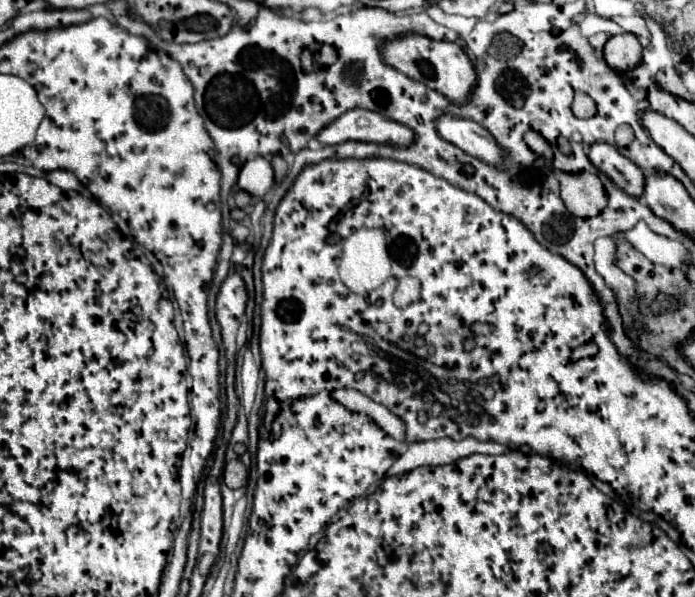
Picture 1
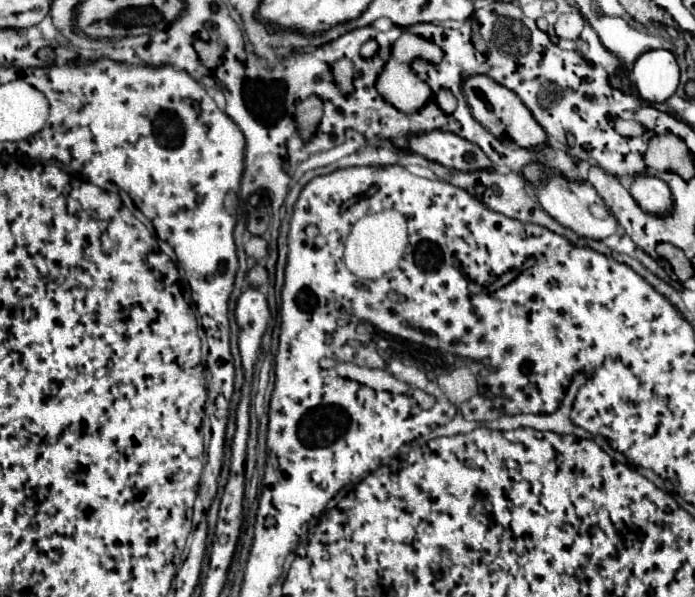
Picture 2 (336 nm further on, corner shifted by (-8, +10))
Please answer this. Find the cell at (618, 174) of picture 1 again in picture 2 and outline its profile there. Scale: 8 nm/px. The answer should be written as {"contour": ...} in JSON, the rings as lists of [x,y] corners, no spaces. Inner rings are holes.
{"contour":[[[633,176],[629,192],[635,202],[649,214],[663,214],[671,208],[669,186],[657,176]]]}

